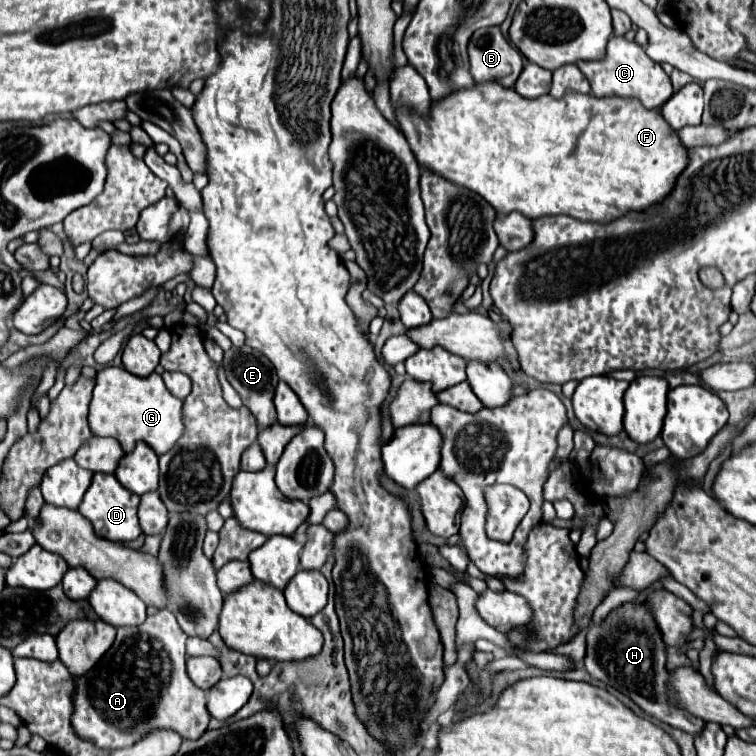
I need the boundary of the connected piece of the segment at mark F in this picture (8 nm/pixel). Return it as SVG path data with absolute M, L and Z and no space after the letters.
M477 84L475 88L465 88L461 92L453 92L451 96L447 96L441 102L435 102L431 108L431 118L419 118L415 114L405 114L405 112L395 112L401 124L401 130L405 132L405 138L417 158L417 162L425 168L431 168L433 172L439 172L443 178L471 188L473 192L477 192L479 196L483 196L499 214L511 214L511 212L519 212L527 218L543 218L543 216L573 216L577 220L589 220L589 222L599 222L599 224L607 224L617 220L619 216L625 216L627 212L643 212L653 204L659 204L659 200L665 200L669 196L669 192L673 192L671 188L675 186L679 174L687 168L687 148L681 146L679 136L675 134L675 130L671 130L663 116L657 110L647 110L643 108L643 104L639 104L639 100L629 100L629 98L595 98L591 94L565 94L561 100L547 96L541 98L523 98L519 96L513 88L503 88L501 84Z

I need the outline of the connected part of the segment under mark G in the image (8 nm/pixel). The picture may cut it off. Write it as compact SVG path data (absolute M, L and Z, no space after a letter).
M107 366L95 376L93 400L89 406L89 428L97 436L111 436L119 440L123 452L131 452L135 442L143 440L161 456L173 448L183 432L181 406L183 402L171 396L157 372L149 374L147 378L139 378L129 374L125 368Z

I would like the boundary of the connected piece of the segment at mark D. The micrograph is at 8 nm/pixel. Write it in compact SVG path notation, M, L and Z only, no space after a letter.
M95 474L91 486L85 492L85 498L79 506L79 512L93 524L95 534L99 538L115 540L115 542L131 542L141 534L139 518L137 518L137 506L139 506L139 496L129 492L115 480L113 474Z

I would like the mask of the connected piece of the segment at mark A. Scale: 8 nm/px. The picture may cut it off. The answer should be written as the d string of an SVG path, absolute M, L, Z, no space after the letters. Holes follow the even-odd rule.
M159 610L155 616L149 616L139 626L117 628L117 638L111 648L109 672L101 672L99 668L95 668L97 696L93 696L93 688L89 686L89 674L75 678L75 698L73 698L75 732L85 740L93 740L99 748L105 750L127 748L139 742L151 730L159 728L173 730L187 740L201 738L201 734L207 730L211 716L205 706L205 692L197 688L191 682L191 678L185 674L185 640L187 634L179 628L175 616L169 610ZM151 646L159 648L155 650L157 652L155 656L151 656ZM125 656L127 656L127 666L125 666ZM159 658L165 660L165 668L169 666L169 676L165 676L161 682L159 676L155 674L157 670L155 662L159 662Z

